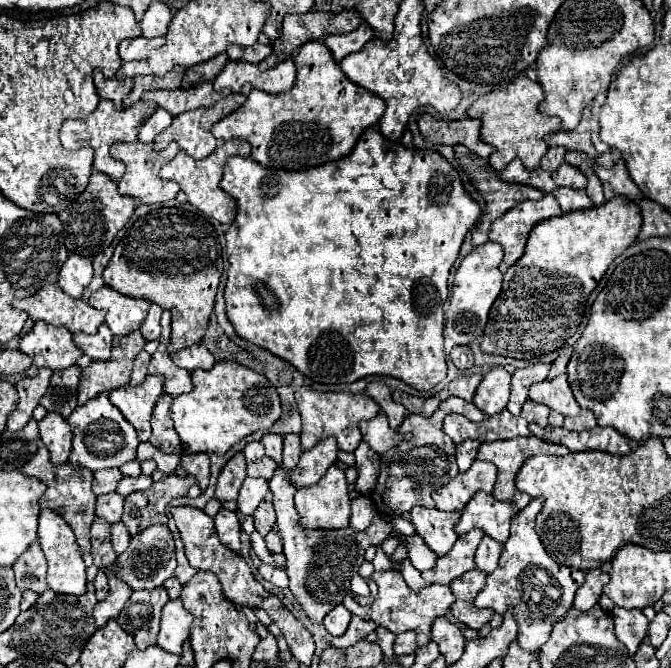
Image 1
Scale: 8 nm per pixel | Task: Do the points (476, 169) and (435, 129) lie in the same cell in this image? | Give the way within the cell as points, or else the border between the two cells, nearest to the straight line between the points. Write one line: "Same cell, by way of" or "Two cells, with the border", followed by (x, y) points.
Two cells, with the border (453, 147), (457, 145), (465, 146), (468, 150), (470, 150), (471, 153), (477, 154), (483, 161), (488, 161)

